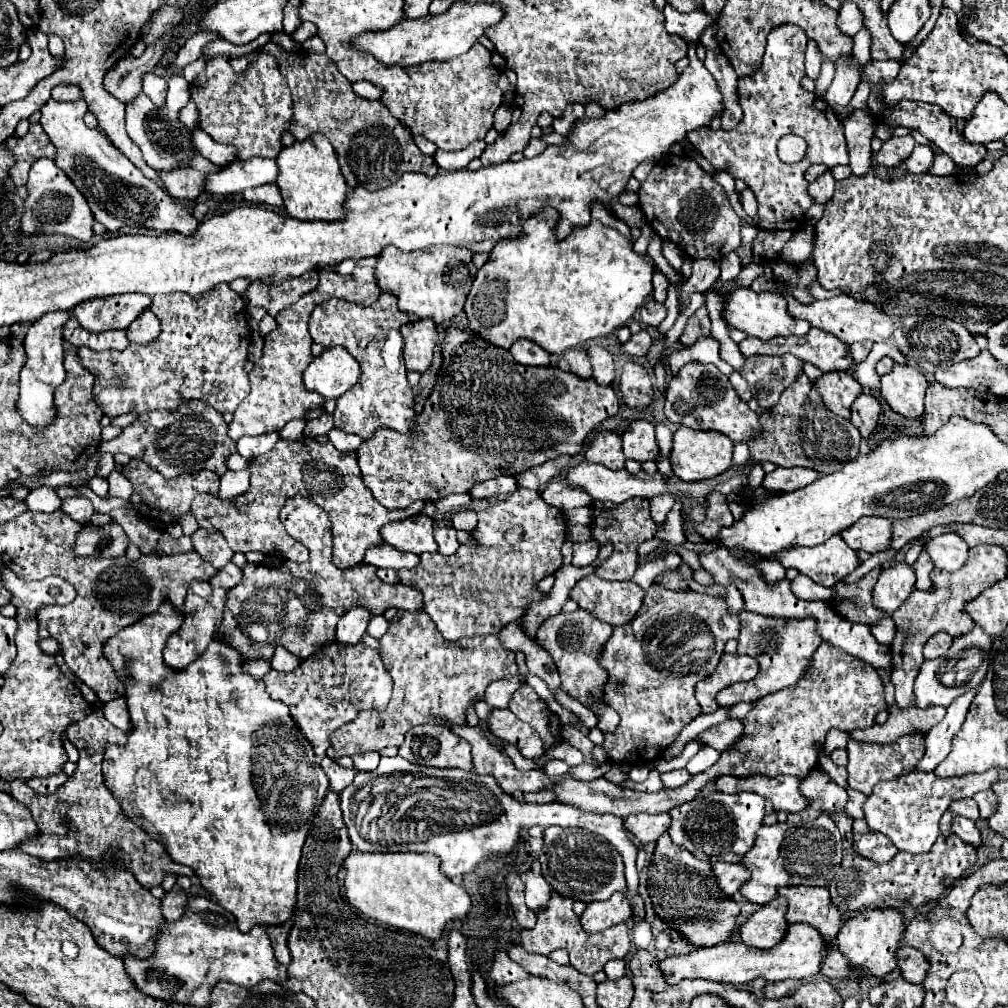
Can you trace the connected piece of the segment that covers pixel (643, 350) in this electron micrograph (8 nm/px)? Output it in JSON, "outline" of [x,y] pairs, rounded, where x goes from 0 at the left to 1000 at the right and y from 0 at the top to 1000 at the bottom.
{"outline":[[[636,327],[634,331],[628,331],[624,335],[624,339],[618,341],[618,347],[626,353],[638,353],[638,351],[642,351],[644,343],[646,343],[646,333],[642,327]]]}

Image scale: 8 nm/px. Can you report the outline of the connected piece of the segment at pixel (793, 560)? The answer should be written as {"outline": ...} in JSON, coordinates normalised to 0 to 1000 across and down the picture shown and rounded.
{"outline":[[[832,530],[807,544],[779,544],[771,548],[769,554],[779,563],[791,563],[795,569],[803,571],[814,581],[826,581],[854,560],[848,546],[844,546]]]}

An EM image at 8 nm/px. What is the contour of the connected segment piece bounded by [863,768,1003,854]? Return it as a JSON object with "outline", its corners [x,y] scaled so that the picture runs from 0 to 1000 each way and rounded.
{"outline":[[[983,762],[973,768],[957,768],[949,772],[932,772],[926,766],[902,766],[886,776],[874,776],[870,782],[866,782],[856,802],[858,813],[866,825],[878,827],[892,843],[904,847],[922,845],[932,829],[934,808],[941,802],[943,794],[961,792],[983,782],[991,774],[993,766],[993,762]]]}

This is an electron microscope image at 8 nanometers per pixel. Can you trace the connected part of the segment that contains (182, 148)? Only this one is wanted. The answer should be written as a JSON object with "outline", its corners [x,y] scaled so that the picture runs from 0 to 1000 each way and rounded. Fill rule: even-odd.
{"outline":[[[174,73],[174,87],[170,87],[170,91],[166,93],[166,103],[162,109],[156,111],[154,103],[150,103],[150,99],[142,91],[136,93],[136,97],[132,97],[132,101],[126,101],[128,137],[132,137],[132,141],[140,147],[142,159],[152,169],[168,169],[168,167],[172,167],[172,163],[180,163],[180,159],[184,159],[184,151],[191,149],[191,145],[188,141],[188,129],[184,123],[178,121],[178,109],[182,105],[186,105],[188,99],[189,99],[188,81],[182,75]]]}

